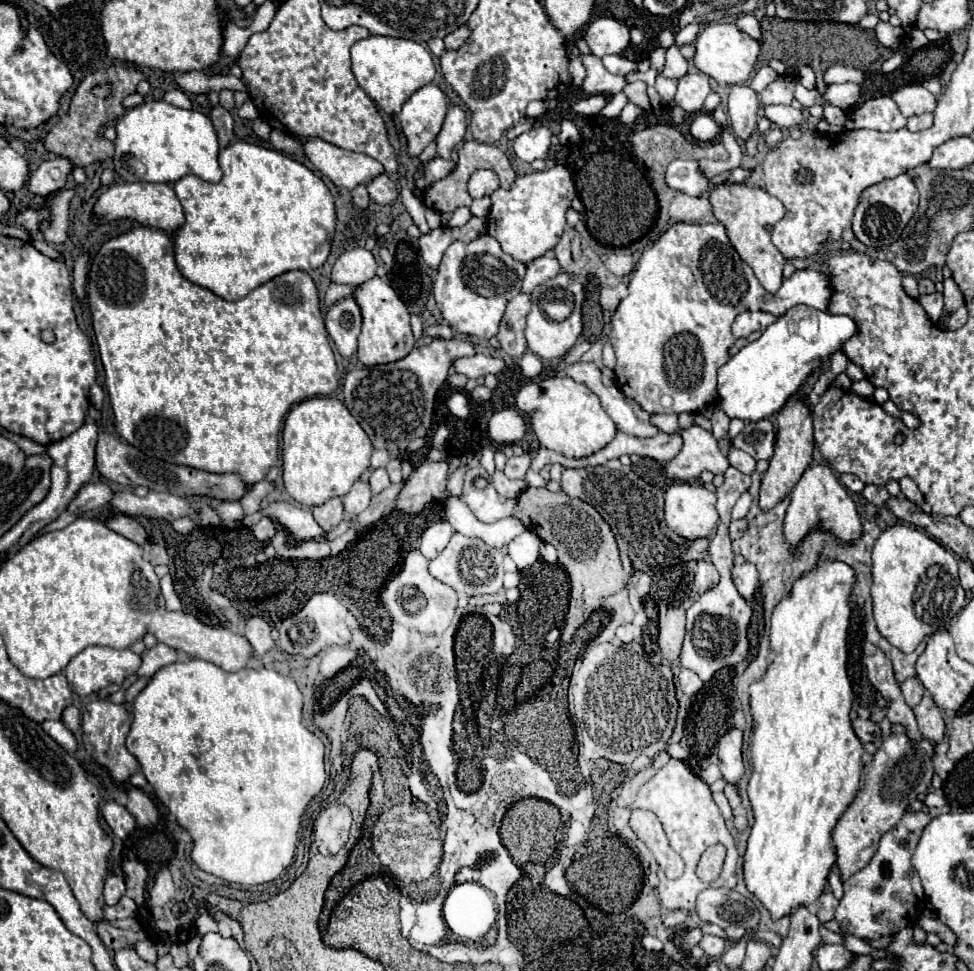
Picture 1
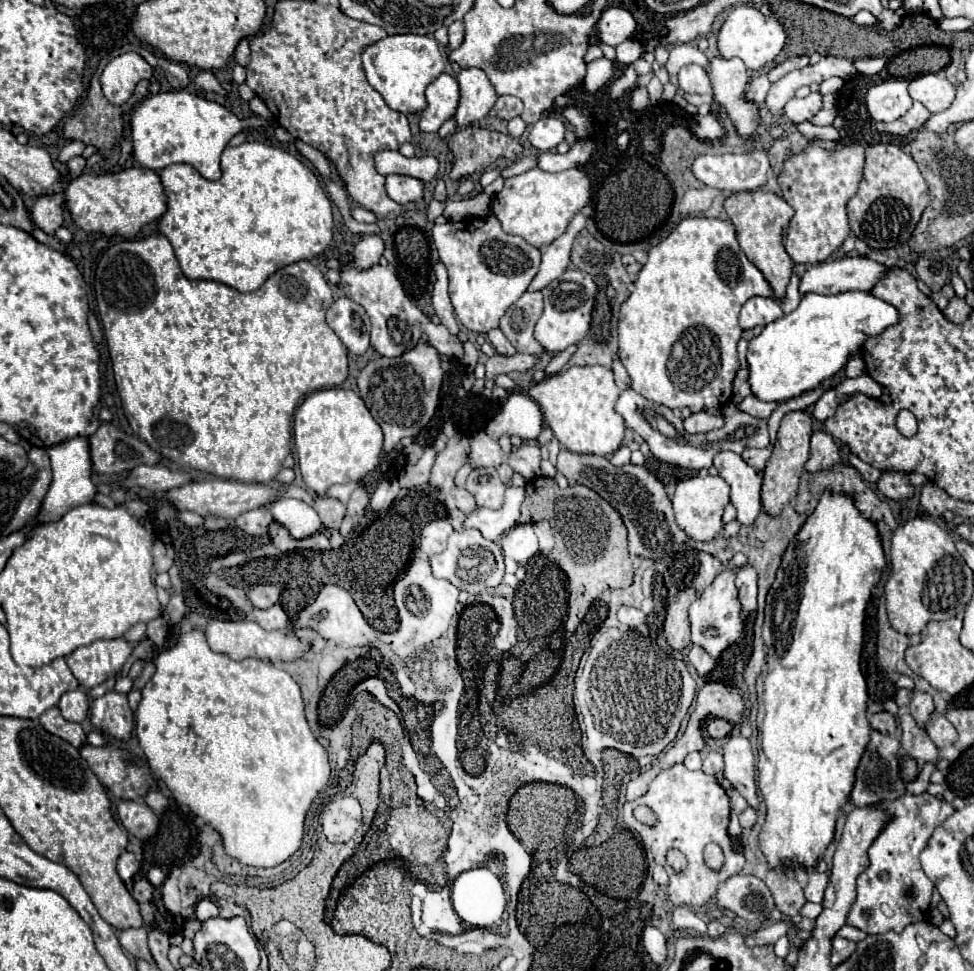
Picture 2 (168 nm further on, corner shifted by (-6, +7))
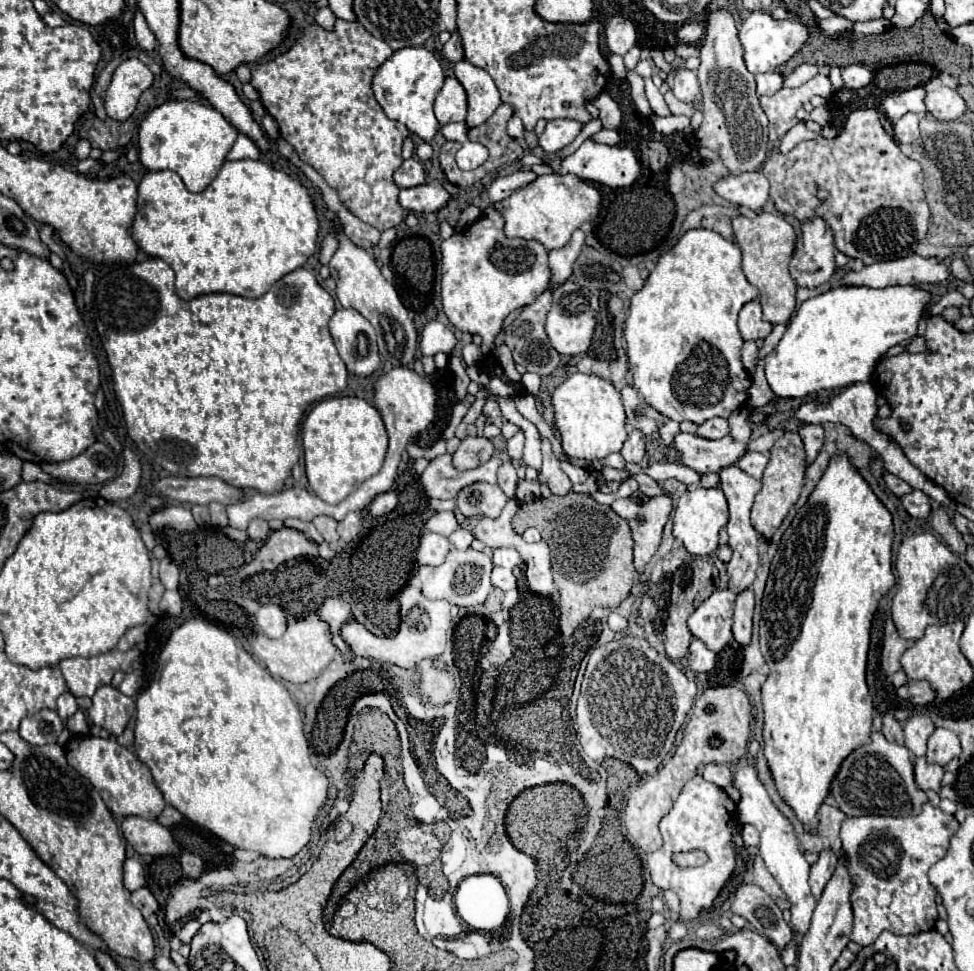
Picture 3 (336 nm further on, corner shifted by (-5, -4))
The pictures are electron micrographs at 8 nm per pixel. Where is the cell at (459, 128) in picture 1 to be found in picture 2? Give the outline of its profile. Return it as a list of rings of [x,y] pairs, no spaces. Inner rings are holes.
[[[479,67],[461,69],[457,81],[461,87],[461,99],[455,119],[459,127],[467,127],[487,117],[499,95],[495,93],[489,77]]]

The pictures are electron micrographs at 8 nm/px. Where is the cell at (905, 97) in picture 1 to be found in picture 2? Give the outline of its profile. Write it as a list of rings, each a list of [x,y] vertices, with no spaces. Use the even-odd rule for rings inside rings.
[[[927,73],[909,83],[909,93],[915,101],[923,103],[931,113],[939,113],[955,99],[955,85],[941,75]]]

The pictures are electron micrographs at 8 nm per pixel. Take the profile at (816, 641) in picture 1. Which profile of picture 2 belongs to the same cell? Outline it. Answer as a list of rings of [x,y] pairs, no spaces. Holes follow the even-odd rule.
[[[829,489],[823,491],[819,505],[815,511],[807,517],[799,533],[789,541],[781,565],[777,569],[777,577],[767,593],[767,607],[765,607],[765,623],[763,623],[763,641],[767,649],[767,669],[757,677],[757,695],[759,701],[763,701],[765,717],[761,725],[761,759],[759,759],[759,789],[763,793],[765,805],[767,805],[767,821],[761,831],[761,851],[765,853],[771,867],[777,867],[781,861],[787,861],[789,865],[797,867],[815,867],[821,853],[827,849],[827,845],[833,841],[835,835],[835,821],[839,815],[839,809],[849,801],[851,785],[855,783],[855,769],[859,765],[859,759],[863,755],[863,749],[869,741],[871,725],[867,721],[867,683],[861,673],[861,651],[863,651],[863,621],[865,621],[865,607],[871,599],[871,589],[881,579],[881,569],[887,567],[881,537],[877,531],[877,523],[871,519],[865,519],[861,511],[855,507],[855,499],[845,493],[833,493]]]

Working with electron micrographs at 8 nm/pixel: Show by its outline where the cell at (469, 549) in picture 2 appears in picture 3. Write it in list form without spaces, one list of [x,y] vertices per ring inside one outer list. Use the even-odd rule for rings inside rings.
[[[452,548],[440,566],[422,566],[420,568],[420,580],[422,580],[422,594],[426,598],[444,598],[450,604],[456,606],[478,606],[482,604],[488,594],[492,592],[492,558],[486,556],[484,552],[476,552],[472,548],[468,550],[458,550]]]

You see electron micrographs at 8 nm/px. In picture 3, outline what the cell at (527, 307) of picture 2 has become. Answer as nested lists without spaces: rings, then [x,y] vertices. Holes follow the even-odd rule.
[[[542,292],[532,304],[526,306],[526,310],[506,328],[506,338],[504,338],[504,344],[512,350],[512,356],[514,356],[514,362],[516,364],[522,364],[528,372],[536,372],[540,376],[548,376],[552,374],[560,362],[562,362],[562,356],[554,350],[552,354],[552,348],[548,344],[548,338],[546,338],[546,332],[544,332],[544,322],[546,322],[546,314],[550,310],[550,302],[552,302],[552,294],[550,292]]]

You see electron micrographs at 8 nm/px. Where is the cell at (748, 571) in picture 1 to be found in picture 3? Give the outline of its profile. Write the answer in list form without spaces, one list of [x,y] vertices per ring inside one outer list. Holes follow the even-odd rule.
[[[746,588],[736,598],[734,626],[732,626],[734,638],[742,646],[748,644],[750,636],[752,636],[752,614],[754,614],[754,592],[752,592],[752,588]]]

